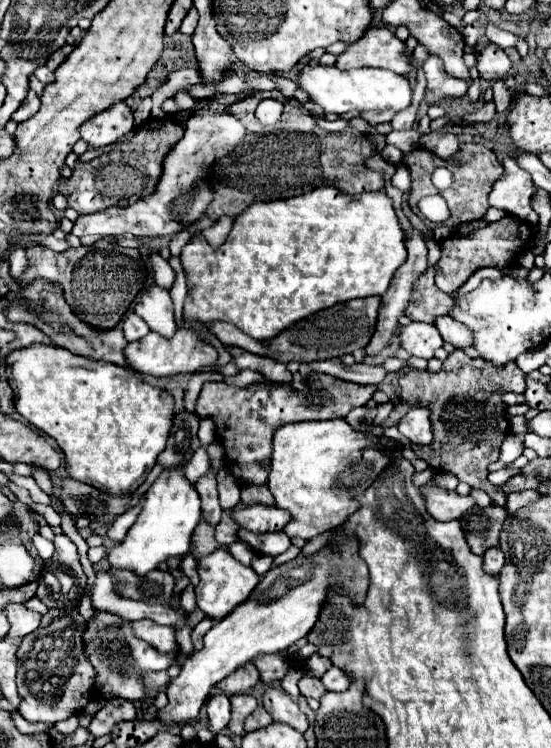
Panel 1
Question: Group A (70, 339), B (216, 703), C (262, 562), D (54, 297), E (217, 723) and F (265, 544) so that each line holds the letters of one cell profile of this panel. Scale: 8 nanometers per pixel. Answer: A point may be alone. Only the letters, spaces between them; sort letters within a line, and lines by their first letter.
A D
B E
C
F

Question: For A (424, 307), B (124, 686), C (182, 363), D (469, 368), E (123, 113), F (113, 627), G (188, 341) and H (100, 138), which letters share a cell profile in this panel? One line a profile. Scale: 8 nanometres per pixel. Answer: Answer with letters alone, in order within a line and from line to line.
A
B F
C G
D
E H

